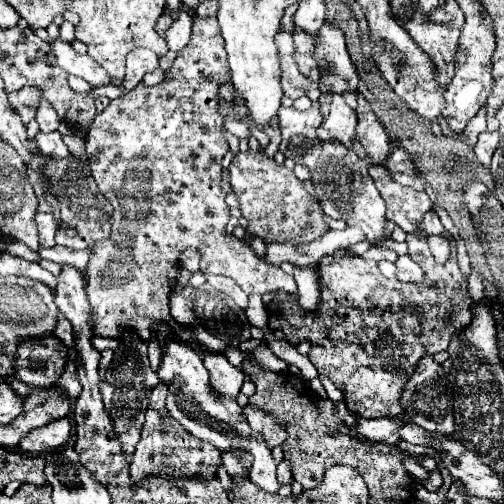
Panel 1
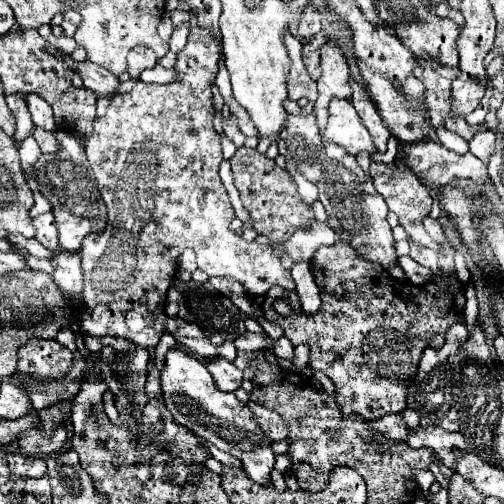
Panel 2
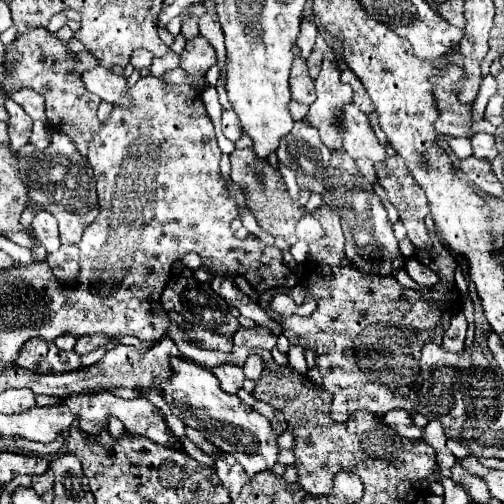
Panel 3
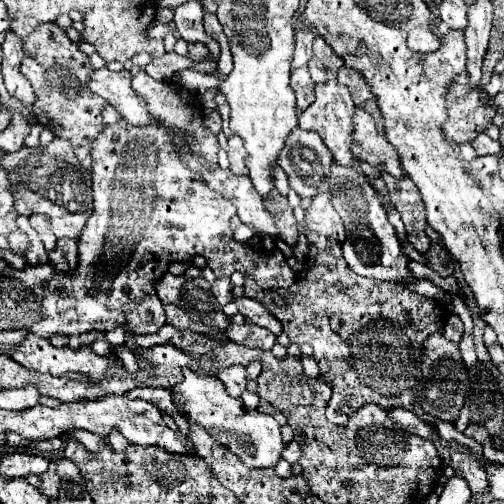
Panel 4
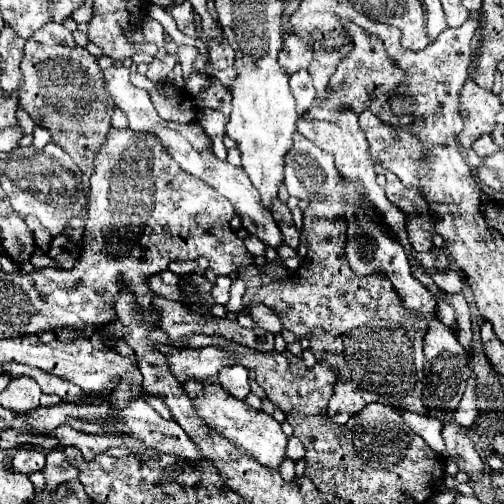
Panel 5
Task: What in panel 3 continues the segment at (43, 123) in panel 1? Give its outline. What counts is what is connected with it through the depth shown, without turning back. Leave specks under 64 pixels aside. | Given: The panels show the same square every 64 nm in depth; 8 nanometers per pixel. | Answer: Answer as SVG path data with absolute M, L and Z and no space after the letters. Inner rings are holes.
M22 88L22 90L14 92L14 94L10 94L10 98L14 98L14 100L28 112L28 116L30 116L32 120L40 120L46 128L50 126L50 124L48 124L48 118L46 118L44 98L42 98L38 92L34 92L34 90L30 90L30 88Z

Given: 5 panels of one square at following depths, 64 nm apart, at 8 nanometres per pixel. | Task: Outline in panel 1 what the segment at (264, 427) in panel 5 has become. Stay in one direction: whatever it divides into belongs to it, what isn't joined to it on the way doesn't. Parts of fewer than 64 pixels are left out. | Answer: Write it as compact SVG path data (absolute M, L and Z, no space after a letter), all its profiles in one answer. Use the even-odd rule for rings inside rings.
M170 338L170 342L166 344L166 348L162 352L158 376L160 376L160 380L170 380L166 406L168 406L168 412L174 420L178 420L192 436L206 440L220 450L248 448L248 452L254 456L250 480L254 484L258 484L260 488L264 488L266 492L276 494L280 490L280 484L276 480L276 464L274 464L272 452L268 450L264 440L260 440L260 436L256 436L256 432L252 432L248 428L248 420L244 420L244 412L236 404L236 400L232 400L230 396L214 396L212 394L208 370L204 368L200 354L190 344L184 344L176 338Z

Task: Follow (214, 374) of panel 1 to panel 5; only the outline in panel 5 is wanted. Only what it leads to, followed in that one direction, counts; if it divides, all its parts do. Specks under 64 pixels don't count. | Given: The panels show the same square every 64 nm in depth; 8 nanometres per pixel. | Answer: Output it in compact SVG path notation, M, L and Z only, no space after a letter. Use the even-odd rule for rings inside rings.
M240 364L224 368L218 374L218 382L224 384L224 388L238 400L244 400L250 394L249 371Z

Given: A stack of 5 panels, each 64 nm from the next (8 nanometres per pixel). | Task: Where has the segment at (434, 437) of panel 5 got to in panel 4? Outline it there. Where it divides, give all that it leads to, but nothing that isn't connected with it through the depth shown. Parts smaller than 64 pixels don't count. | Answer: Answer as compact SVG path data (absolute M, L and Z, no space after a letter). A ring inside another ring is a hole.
M394 408L394 410L390 410L388 416L394 420L394 424L396 424L400 430L404 430L404 432L408 432L408 434L414 434L414 436L420 436L420 438L426 438L426 440L430 440L430 438L434 436L434 428L432 428L430 424L424 424L424 422L422 422L414 412L410 412L410 410Z

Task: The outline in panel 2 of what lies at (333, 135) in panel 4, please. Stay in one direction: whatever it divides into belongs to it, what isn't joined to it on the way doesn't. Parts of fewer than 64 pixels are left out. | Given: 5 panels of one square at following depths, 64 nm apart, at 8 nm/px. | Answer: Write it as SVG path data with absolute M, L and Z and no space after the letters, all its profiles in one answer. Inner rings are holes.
M328 40L320 48L320 68L322 76L318 80L318 100L314 104L314 112L318 118L318 128L324 130L324 124L328 120L328 104L336 98L348 98L352 96L350 88L350 68L346 64L346 58L342 54L342 48Z

